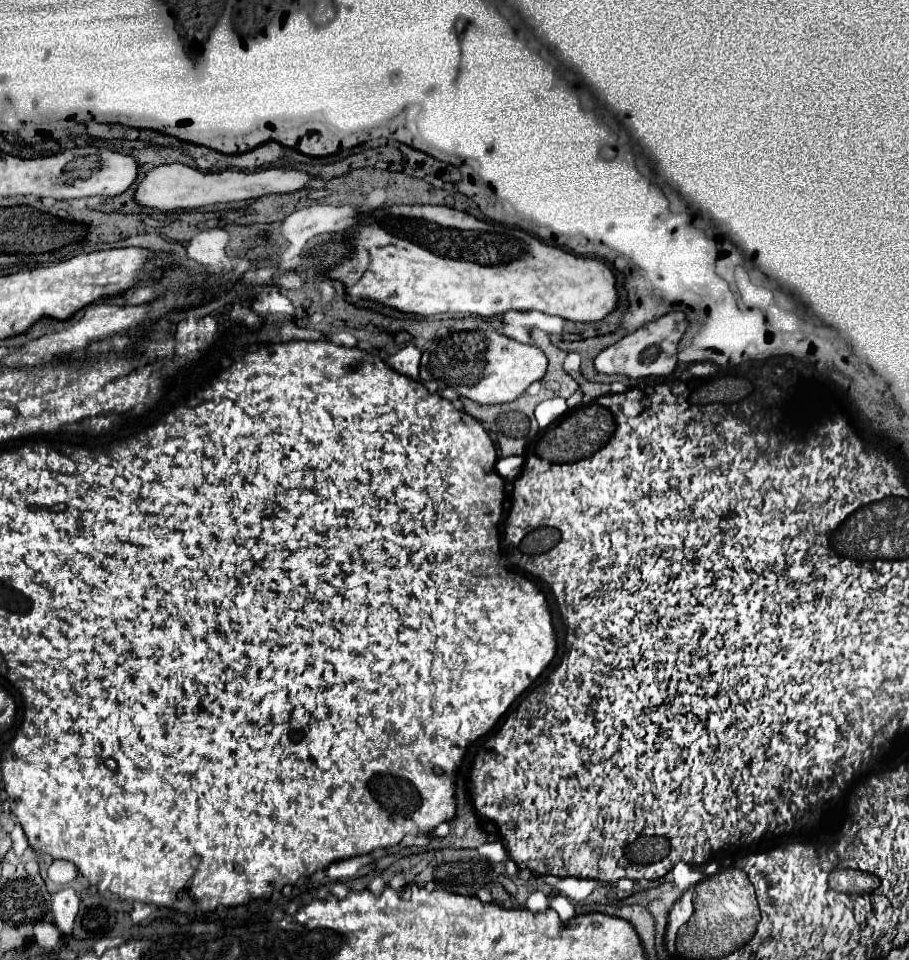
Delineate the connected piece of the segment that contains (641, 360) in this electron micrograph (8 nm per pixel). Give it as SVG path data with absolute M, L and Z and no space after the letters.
M668 313L660 317L658 321L652 321L638 331L626 335L618 343L606 347L598 357L596 357L596 369L606 375L626 375L632 379L640 377L666 377L676 369L678 363L678 343L688 329L688 319L686 313Z

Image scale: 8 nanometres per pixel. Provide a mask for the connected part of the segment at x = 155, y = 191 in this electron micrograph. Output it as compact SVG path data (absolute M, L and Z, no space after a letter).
M160 165L152 169L136 191L136 201L140 205L158 209L158 211L176 211L176 209L198 209L204 205L216 205L216 203L232 203L232 201L244 201L244 199L256 199L264 195L274 193L292 193L298 189L304 189L312 177L304 171L290 169L290 167L272 167L262 169L256 173L244 173L244 171L222 171L222 173L204 173L188 165Z

